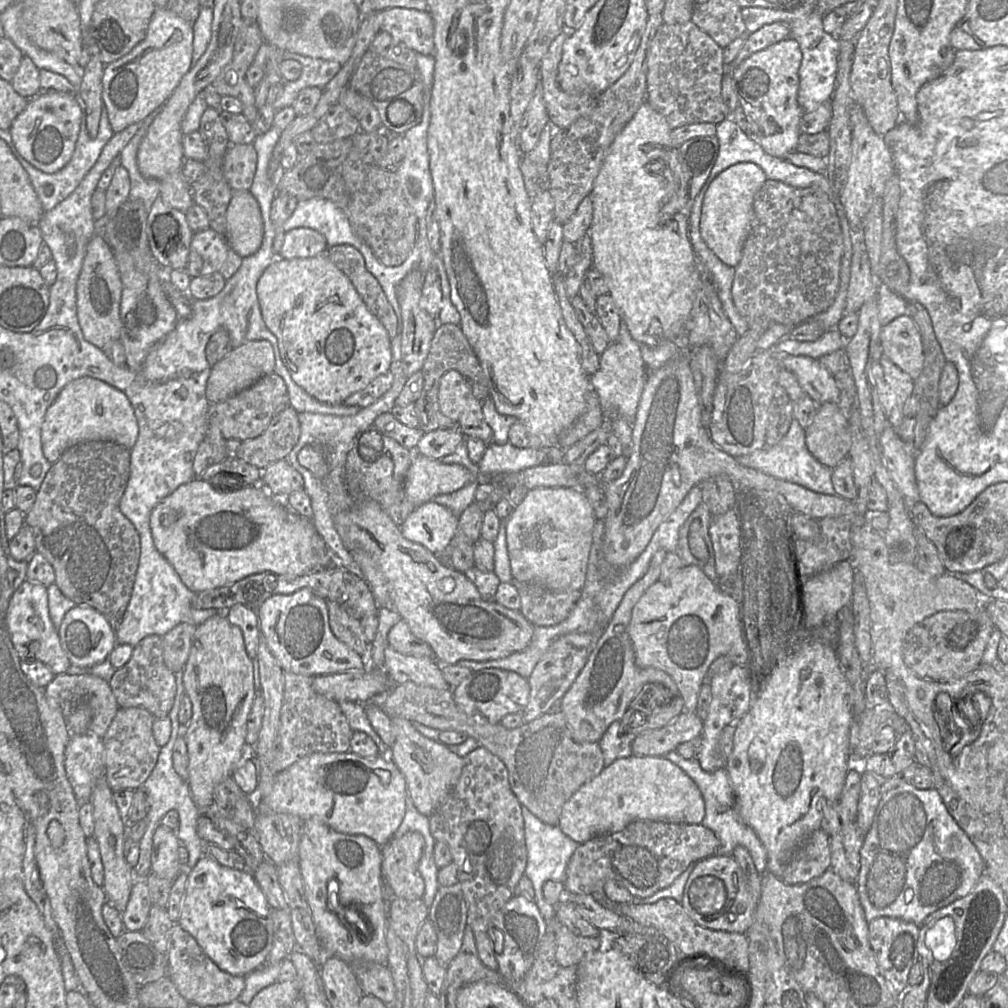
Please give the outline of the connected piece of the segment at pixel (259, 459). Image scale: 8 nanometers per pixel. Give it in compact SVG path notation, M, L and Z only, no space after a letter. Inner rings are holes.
M290 405L281 408L260 436L241 442L235 456L261 470L286 459L300 437L298 414Z

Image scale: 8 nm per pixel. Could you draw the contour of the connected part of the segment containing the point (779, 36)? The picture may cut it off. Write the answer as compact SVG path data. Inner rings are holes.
M774 22L767 24L756 32L748 34L743 48L741 49L735 60L731 64L726 65L726 73L731 73L733 76L733 71L735 70L735 68L737 68L752 54L784 39L787 39L790 37L790 35L790 26L785 22Z

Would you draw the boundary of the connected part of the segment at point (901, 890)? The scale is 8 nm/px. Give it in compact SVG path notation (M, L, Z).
M906 783L881 795L860 849L860 869L855 885L867 922L878 917L891 917L922 925L932 913L968 895L983 872L981 855L950 815L938 791L934 788L920 790Z

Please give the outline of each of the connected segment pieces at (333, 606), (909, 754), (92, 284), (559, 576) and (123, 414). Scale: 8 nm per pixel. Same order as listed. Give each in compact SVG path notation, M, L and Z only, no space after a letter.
M327 601L329 624L338 640L357 654L367 657L369 643L361 629L360 620L351 617L338 603Z
M909 730L898 736L894 746L884 754L880 779L888 779L915 762L915 743Z
M95 233L89 240L76 284L77 318L86 341L102 349L109 341L120 340L122 283L113 252L103 237Z
M536 487L528 490L506 521L507 549L514 580L534 583L556 593L583 589L596 520L581 489Z
M81 377L68 383L47 409L41 431L46 459L54 464L70 447L89 441L111 441L131 450L138 438L138 422L127 396L104 381Z

